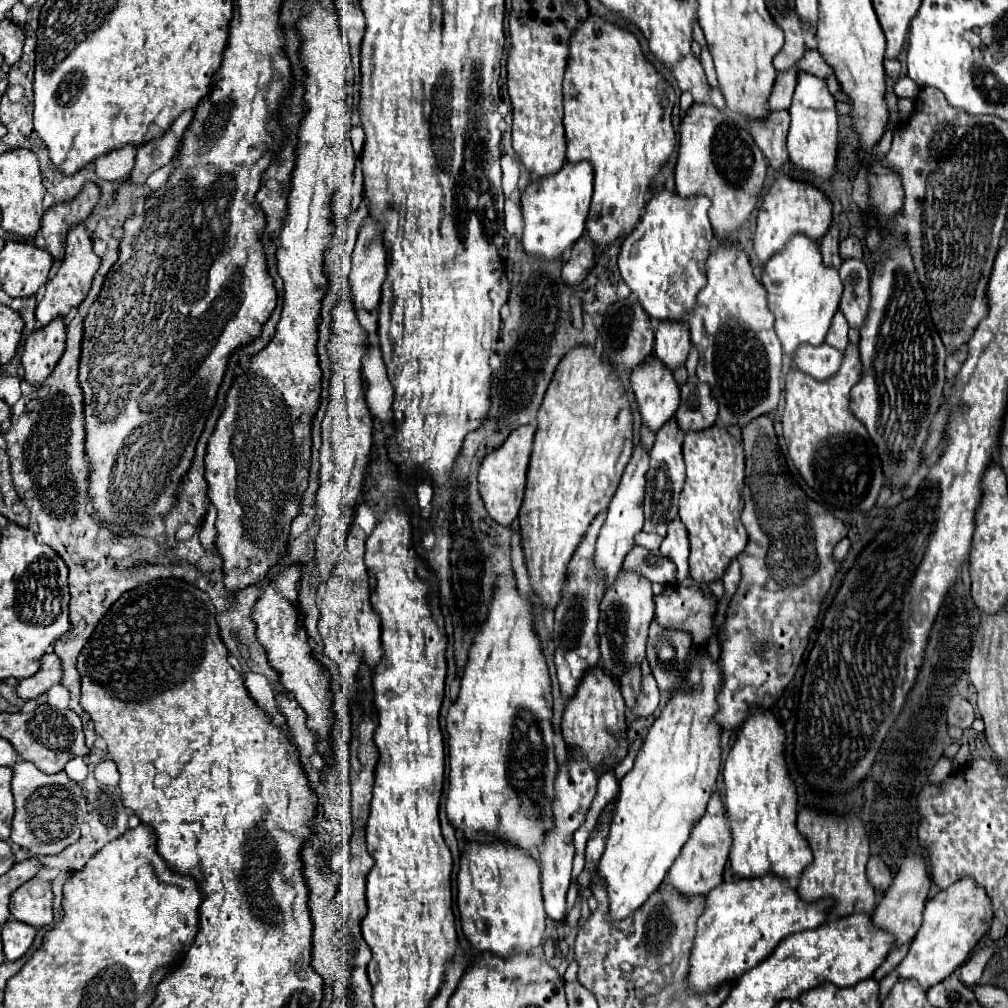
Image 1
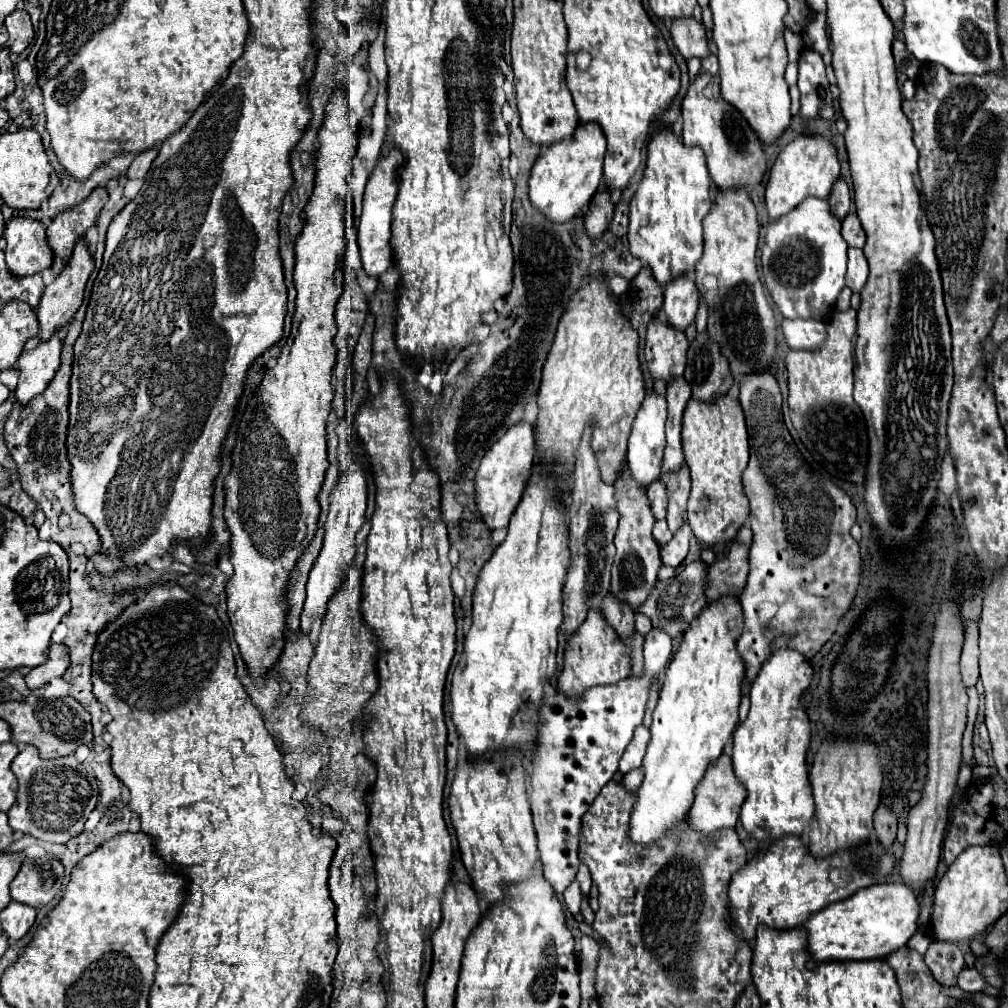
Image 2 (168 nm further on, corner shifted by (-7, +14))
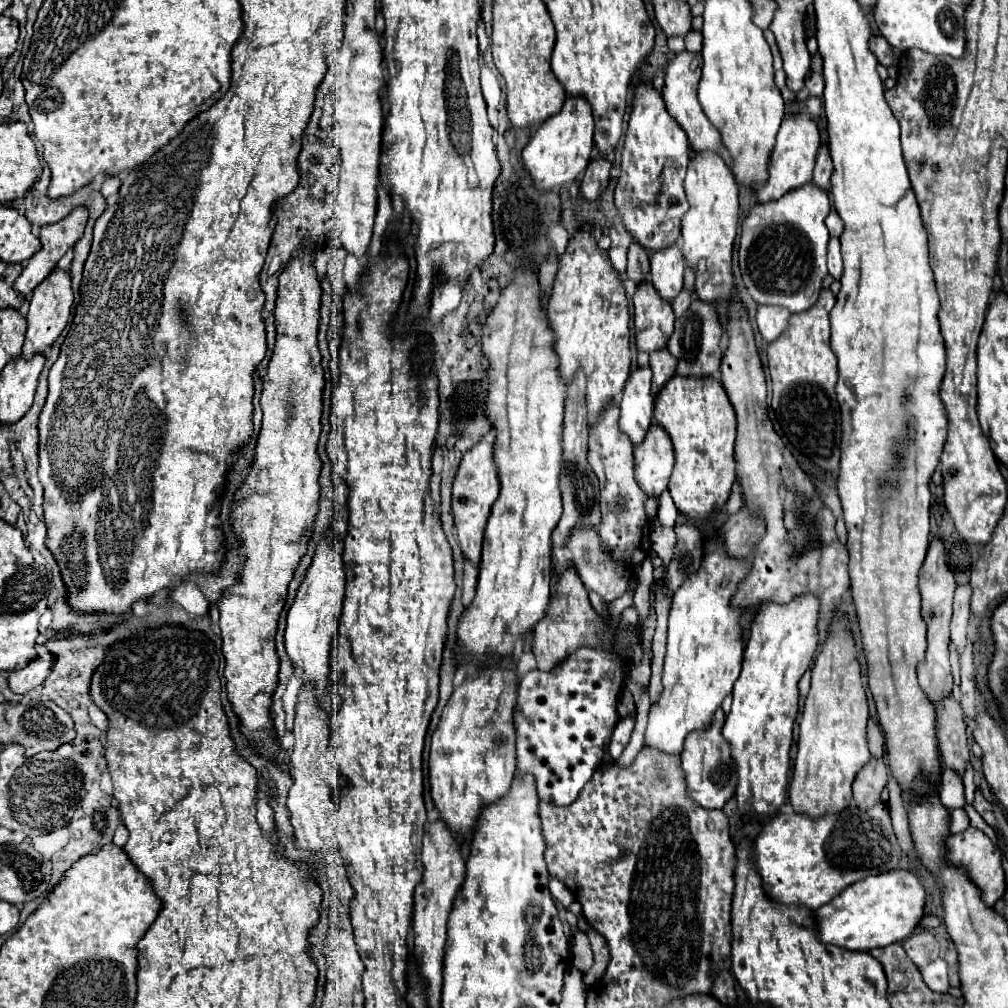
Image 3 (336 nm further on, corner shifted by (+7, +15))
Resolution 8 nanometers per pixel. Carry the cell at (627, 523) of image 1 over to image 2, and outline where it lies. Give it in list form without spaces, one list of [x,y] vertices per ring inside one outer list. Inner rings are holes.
[[[652,391],[644,397],[644,403],[636,413],[636,419],[634,419],[632,431],[630,431],[630,439],[628,439],[628,453],[626,453],[626,465],[632,471],[632,477],[644,487],[648,487],[652,481],[656,481],[660,477],[662,453],[666,447],[664,423],[666,423],[666,399],[664,399],[664,395],[658,395]]]

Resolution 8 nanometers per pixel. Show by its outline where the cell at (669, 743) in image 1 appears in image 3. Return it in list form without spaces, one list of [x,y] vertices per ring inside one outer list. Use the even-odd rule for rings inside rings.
[[[712,538],[704,550],[700,570],[690,576],[672,598],[668,616],[668,644],[662,668],[662,692],[650,706],[644,746],[672,756],[680,756],[684,740],[690,732],[706,730],[722,700],[732,694],[732,686],[740,676],[742,638],[740,614],[730,608],[730,598],[738,582],[746,576],[750,564],[726,556],[718,538]]]

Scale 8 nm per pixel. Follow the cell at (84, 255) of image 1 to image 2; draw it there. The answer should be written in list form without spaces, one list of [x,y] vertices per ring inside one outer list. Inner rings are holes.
[[[80,239],[76,243],[76,249],[74,249],[66,269],[52,281],[52,285],[48,285],[44,289],[42,299],[40,299],[40,307],[36,309],[36,315],[38,315],[38,321],[40,321],[40,339],[42,341],[48,341],[58,329],[62,329],[66,323],[72,321],[72,317],[76,315],[78,307],[82,305],[84,287],[86,287],[86,281],[88,281],[92,269],[94,269],[94,259],[92,259],[86,243]]]

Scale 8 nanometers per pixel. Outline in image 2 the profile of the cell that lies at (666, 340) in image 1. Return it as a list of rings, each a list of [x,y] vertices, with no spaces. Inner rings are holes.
[[[690,275],[676,277],[676,281],[670,281],[664,287],[664,305],[662,305],[668,323],[684,331],[696,317],[698,297],[700,297],[698,287]]]

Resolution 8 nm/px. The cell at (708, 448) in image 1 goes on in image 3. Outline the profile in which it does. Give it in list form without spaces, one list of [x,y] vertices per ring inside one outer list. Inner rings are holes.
[[[676,374],[658,394],[654,418],[670,434],[676,454],[676,466],[668,484],[676,508],[692,520],[712,516],[712,510],[720,510],[726,504],[730,488],[736,482],[736,416],[722,384],[712,376],[682,378]]]

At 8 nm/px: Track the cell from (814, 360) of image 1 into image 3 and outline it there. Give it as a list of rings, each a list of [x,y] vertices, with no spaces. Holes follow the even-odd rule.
[[[758,306],[756,322],[758,322],[758,330],[760,330],[762,338],[766,342],[772,342],[778,336],[782,336],[782,332],[788,328],[790,316],[792,314],[786,308],[778,308],[778,306]]]

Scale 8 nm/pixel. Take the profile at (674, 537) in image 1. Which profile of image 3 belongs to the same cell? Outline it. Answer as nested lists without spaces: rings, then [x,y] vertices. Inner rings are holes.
[[[652,426],[646,440],[634,448],[636,480],[648,498],[656,498],[668,488],[668,480],[674,468],[674,450],[670,436],[660,428]]]

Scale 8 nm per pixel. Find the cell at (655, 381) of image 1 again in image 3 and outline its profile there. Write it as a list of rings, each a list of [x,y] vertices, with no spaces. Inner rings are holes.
[[[650,282],[636,288],[632,302],[638,352],[652,354],[664,350],[674,332],[672,306],[658,296]]]

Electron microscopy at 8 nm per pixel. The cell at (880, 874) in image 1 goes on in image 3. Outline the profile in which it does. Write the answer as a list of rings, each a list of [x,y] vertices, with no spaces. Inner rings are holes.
[[[870,760],[862,772],[858,772],[858,778],[854,780],[854,802],[858,804],[858,808],[866,810],[874,804],[878,804],[880,800],[880,792],[886,786],[886,778],[888,778],[888,770],[886,764],[882,760]]]

